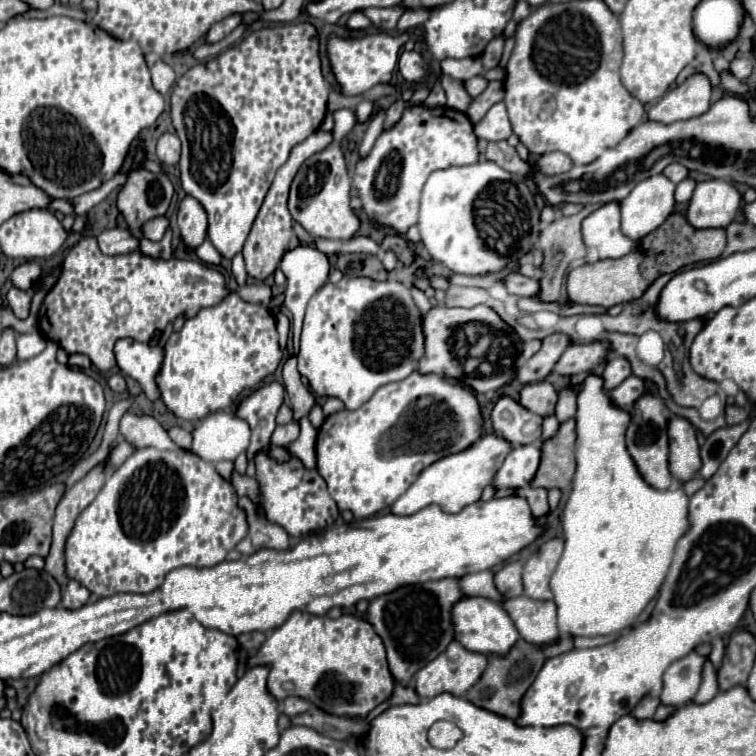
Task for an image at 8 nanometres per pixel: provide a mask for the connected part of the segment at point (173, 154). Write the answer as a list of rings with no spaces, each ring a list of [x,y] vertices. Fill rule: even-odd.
[[[165,132],[159,142],[157,142],[157,158],[161,164],[173,166],[179,162],[179,154],[181,154],[181,140],[177,138],[177,134]]]

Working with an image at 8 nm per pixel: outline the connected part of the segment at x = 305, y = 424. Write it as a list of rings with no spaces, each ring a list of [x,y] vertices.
[[[301,418],[301,434],[295,442],[291,442],[287,448],[291,450],[291,454],[295,454],[301,464],[307,470],[315,468],[315,440],[317,440],[317,430],[313,430],[311,422],[307,418]]]

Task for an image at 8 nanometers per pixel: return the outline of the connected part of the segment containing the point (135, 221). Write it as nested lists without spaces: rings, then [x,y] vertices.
[[[137,154],[135,156],[135,168],[131,170],[131,174],[129,174],[129,178],[127,178],[127,182],[125,182],[125,186],[121,188],[121,192],[119,192],[119,196],[117,196],[117,208],[121,210],[121,214],[125,216],[125,220],[127,220],[127,224],[129,224],[129,228],[131,228],[131,234],[137,234],[137,238],[141,238],[141,252],[143,254],[149,254],[149,256],[153,256],[153,258],[159,258],[161,256],[161,246],[159,246],[159,242],[149,242],[147,238],[143,238],[143,234],[141,234],[141,226],[147,222],[147,220],[151,220],[151,218],[155,218],[155,216],[161,216],[161,214],[165,214],[167,212],[167,208],[169,208],[169,204],[171,204],[171,200],[173,200],[173,184],[171,184],[171,180],[169,180],[169,176],[167,174],[151,174],[151,172],[147,172],[147,170],[143,170],[143,168],[139,168],[139,160],[141,156]]]

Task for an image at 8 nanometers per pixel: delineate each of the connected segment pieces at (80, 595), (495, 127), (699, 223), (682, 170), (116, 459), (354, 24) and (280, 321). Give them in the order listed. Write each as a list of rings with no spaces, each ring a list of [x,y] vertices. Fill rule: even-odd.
[[[71,580],[65,590],[63,590],[63,598],[61,598],[61,606],[63,608],[77,608],[77,606],[83,606],[87,600],[89,600],[89,590],[79,584],[77,580]]]
[[[503,102],[495,104],[485,114],[485,118],[475,124],[475,134],[477,138],[485,138],[485,140],[507,140],[513,134]]]
[[[725,180],[697,182],[687,206],[687,222],[693,228],[725,228],[741,206],[741,194]]]
[[[669,164],[663,174],[665,174],[671,182],[675,182],[675,184],[679,184],[679,182],[685,180],[685,178],[689,178],[689,170],[687,170],[685,166],[681,166],[681,164]]]
[[[123,440],[123,442],[119,442],[119,444],[115,444],[111,448],[111,452],[109,452],[107,460],[105,460],[105,466],[111,466],[111,468],[121,466],[133,452],[135,452],[135,446],[129,440]]]
[[[363,10],[353,12],[347,20],[347,28],[351,28],[351,30],[365,30],[369,24],[371,24],[371,20],[363,14]]]
[[[279,312],[279,314],[277,314],[277,331],[279,334],[279,344],[281,346],[281,350],[284,351],[288,341],[290,321],[283,312]]]

